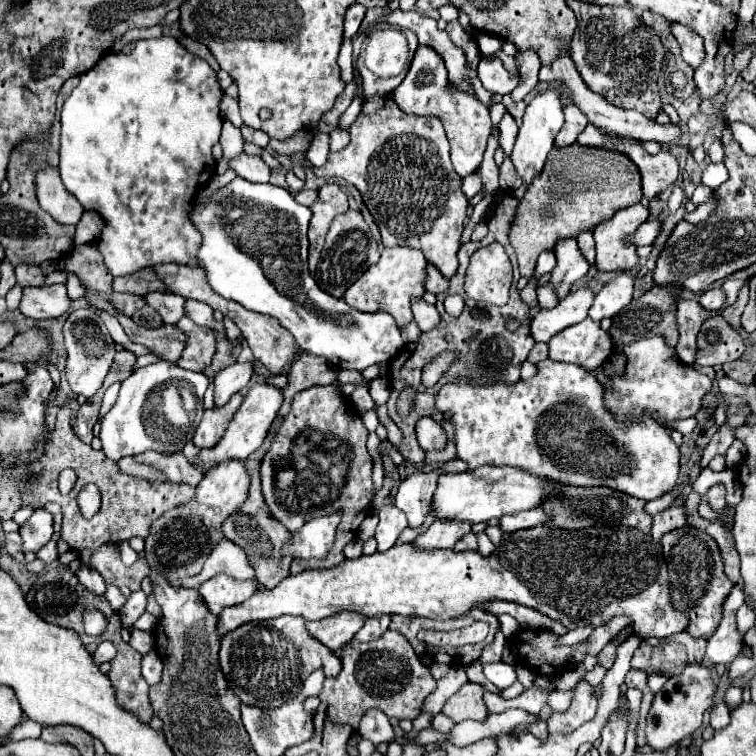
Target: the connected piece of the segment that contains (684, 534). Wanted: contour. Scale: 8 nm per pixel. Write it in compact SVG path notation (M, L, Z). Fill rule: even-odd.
M680 527L662 537L664 559L668 563L670 575L670 599L674 609L682 611L690 623L686 627L688 635L694 639L710 639L722 621L722 605L732 591L734 583L724 573L724 559L718 543L704 531L696 527Z

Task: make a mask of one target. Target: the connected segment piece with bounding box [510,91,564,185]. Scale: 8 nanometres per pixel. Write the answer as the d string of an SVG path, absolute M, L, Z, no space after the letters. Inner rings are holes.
M546 91L542 95L536 95L528 103L528 107L524 111L524 123L518 131L516 145L510 155L514 169L516 169L516 175L522 179L522 183L530 185L530 181L534 181L534 177L538 177L538 173L542 173L546 157L554 147L554 137L560 131L562 123L564 123L564 113L562 113L562 103L560 103L558 91Z

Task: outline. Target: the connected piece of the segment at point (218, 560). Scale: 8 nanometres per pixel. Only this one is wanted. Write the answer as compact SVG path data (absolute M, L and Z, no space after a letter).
M222 539L212 549L212 553L206 559L204 569L200 571L200 575L196 575L192 579L182 579L180 585L198 589L206 579L210 579L218 573L228 573L236 579L254 579L254 569L250 567L246 553L242 553L242 549L238 549L238 545L234 545L232 541Z

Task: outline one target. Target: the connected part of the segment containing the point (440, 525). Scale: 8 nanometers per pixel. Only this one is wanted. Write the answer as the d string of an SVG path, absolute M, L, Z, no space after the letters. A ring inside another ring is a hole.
M434 521L414 539L414 545L420 549L452 549L454 543L470 531L470 521Z

